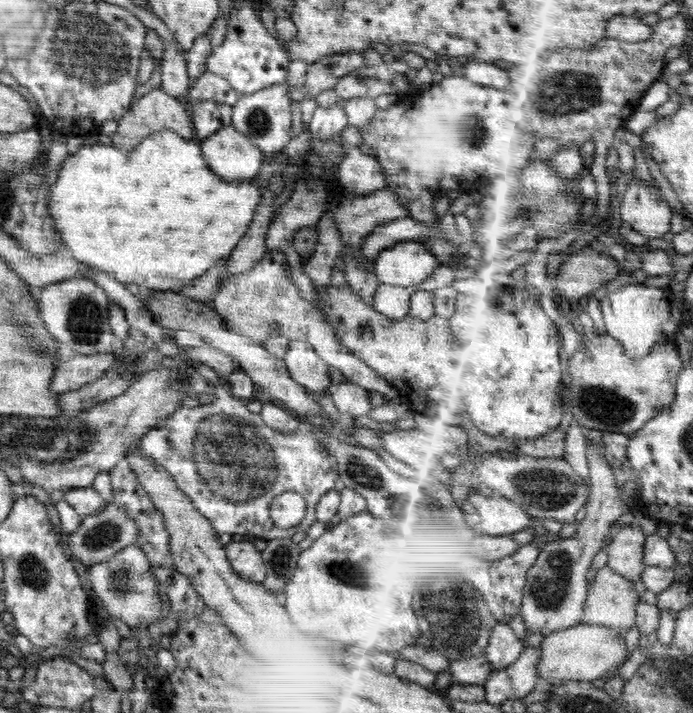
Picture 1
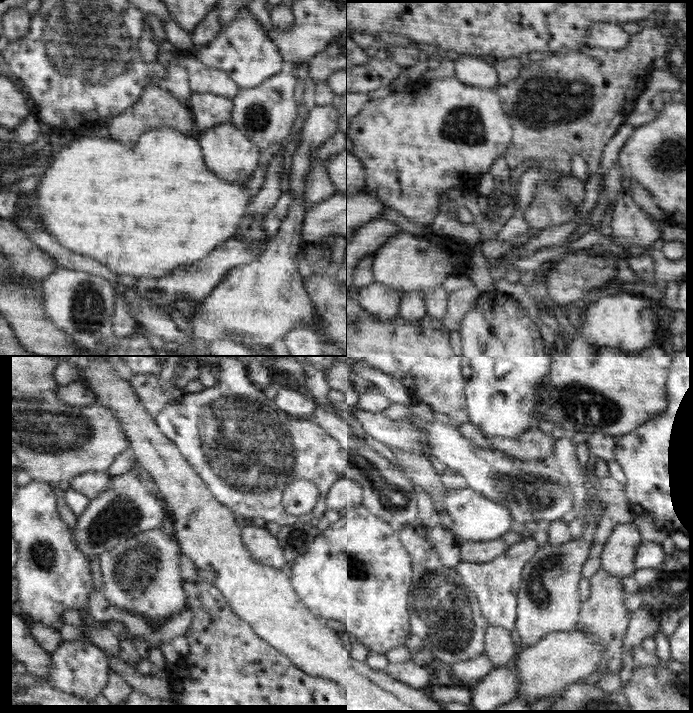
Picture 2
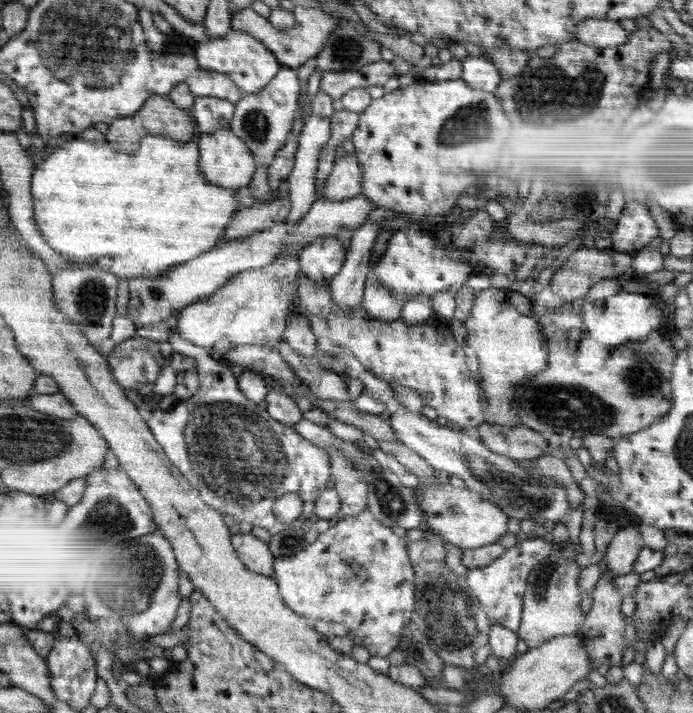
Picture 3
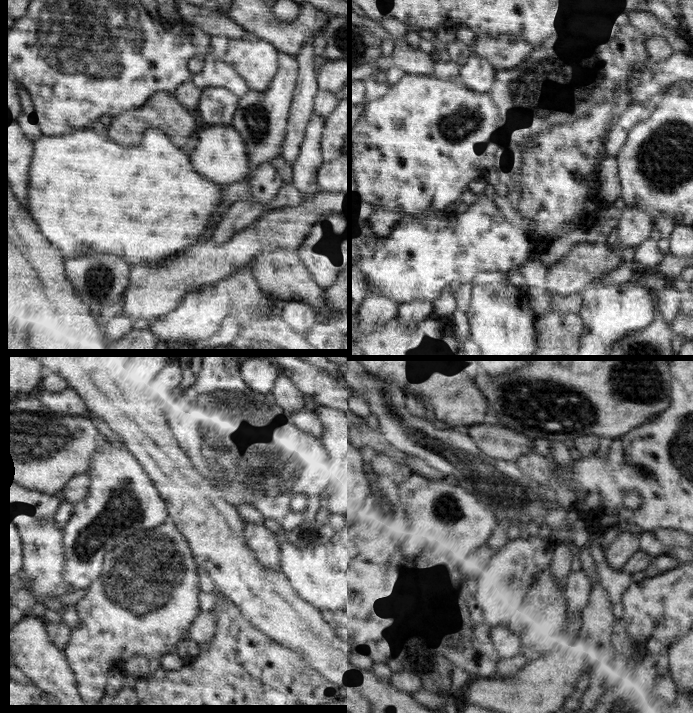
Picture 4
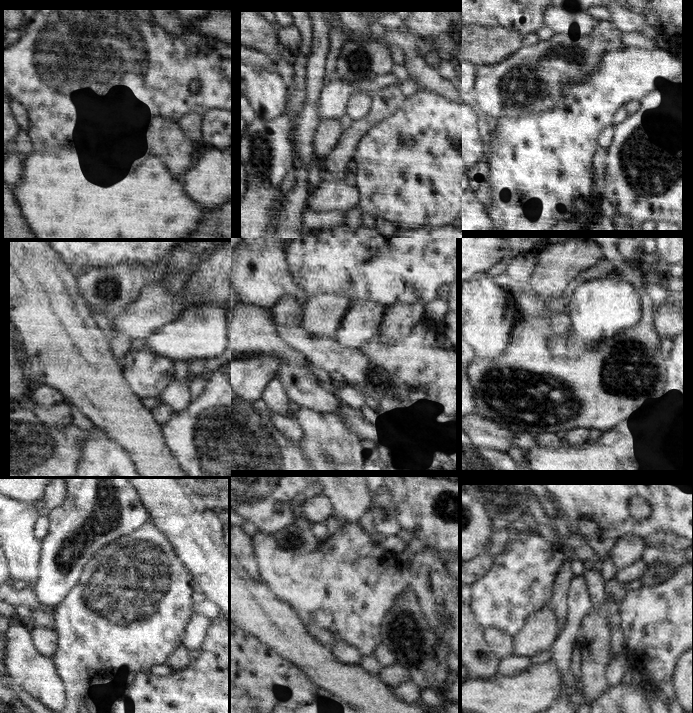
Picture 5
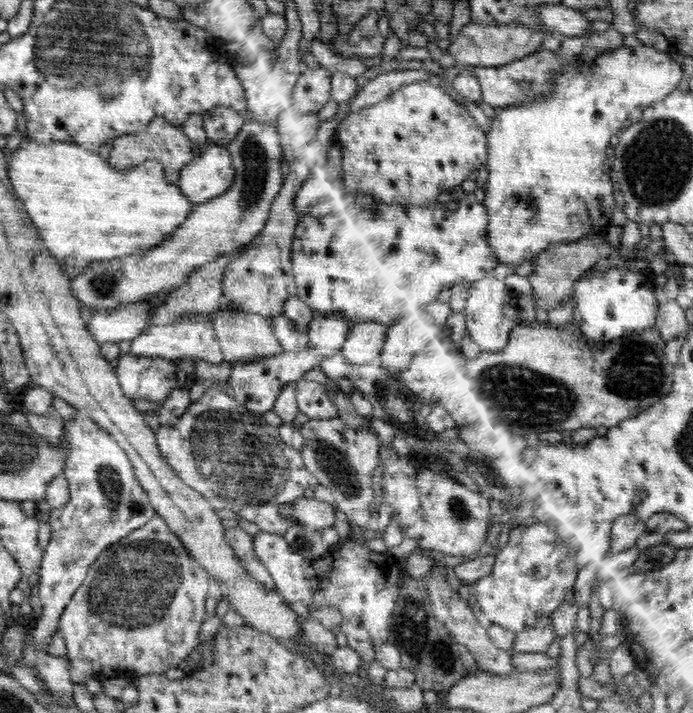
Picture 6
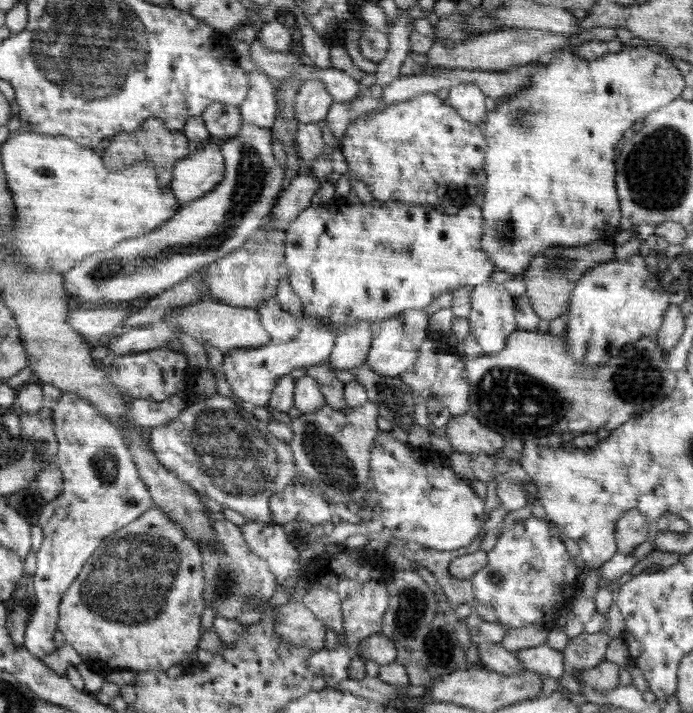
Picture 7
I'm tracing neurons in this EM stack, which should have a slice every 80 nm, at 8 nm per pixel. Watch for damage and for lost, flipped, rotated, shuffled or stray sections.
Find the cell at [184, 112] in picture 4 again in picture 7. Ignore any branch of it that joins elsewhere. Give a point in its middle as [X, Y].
[155, 141]

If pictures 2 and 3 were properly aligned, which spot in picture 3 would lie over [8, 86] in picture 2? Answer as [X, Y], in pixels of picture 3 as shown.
[9, 88]

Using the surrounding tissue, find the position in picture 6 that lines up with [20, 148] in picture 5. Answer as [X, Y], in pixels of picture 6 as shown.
[21, 143]

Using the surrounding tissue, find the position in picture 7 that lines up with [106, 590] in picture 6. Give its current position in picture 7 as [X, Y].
[102, 585]

